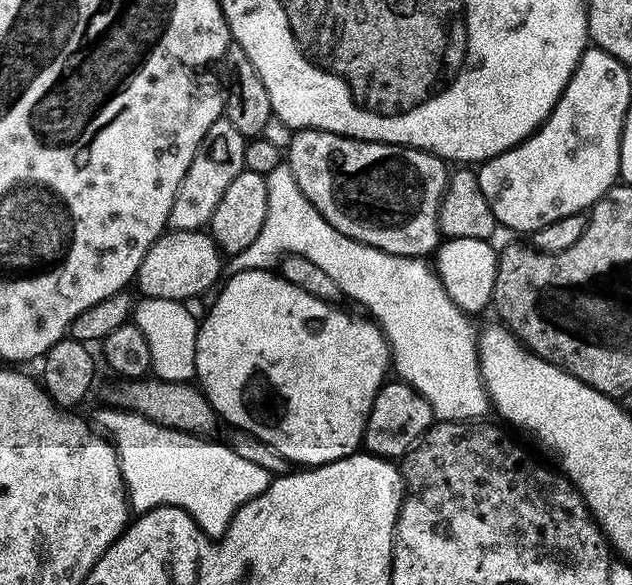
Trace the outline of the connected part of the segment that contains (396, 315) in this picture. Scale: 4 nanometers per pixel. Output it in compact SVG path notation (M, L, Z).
M284 161L273 173L266 175L269 189L269 209L265 209L265 225L261 225L261 233L257 233L253 245L249 249L241 249L241 253L230 256L225 263L228 276L242 271L269 271L278 264L285 255L300 255L313 265L318 265L333 281L336 292L340 296L348 295L355 303L364 307L362 310L383 330L387 344L391 346L391 362L393 371L404 383L413 385L425 401L433 409L436 420L444 423L466 423L479 421L489 411L487 390L483 384L483 374L479 368L479 337L471 324L472 316L461 310L449 297L445 285L430 262L423 257L409 255L390 255L373 245L365 245L353 237L345 237L316 209L309 197L301 193L301 185L297 185L297 177L293 177L291 167Z

